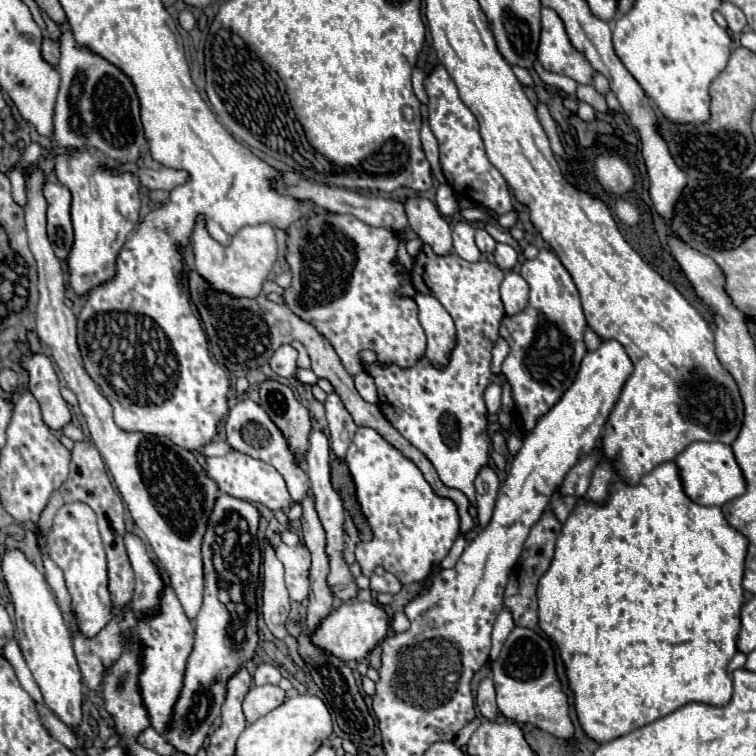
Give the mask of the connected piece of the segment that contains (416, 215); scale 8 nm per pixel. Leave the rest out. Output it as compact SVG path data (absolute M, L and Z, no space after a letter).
M424 197L406 199L406 215L410 227L436 255L452 253L452 229L432 201Z

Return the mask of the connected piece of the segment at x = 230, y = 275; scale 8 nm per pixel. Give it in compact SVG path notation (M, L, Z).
M198 219L194 235L192 235L196 273L210 283L214 291L222 291L230 297L258 297L262 293L262 285L268 279L274 263L276 263L276 235L274 227L262 223L258 227L240 229L230 245L216 243L208 231L204 229L204 221Z

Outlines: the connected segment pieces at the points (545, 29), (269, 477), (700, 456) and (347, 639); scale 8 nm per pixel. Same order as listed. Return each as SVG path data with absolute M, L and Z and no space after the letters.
M542 7L542 33L536 55L546 71L564 73L566 77L572 77L576 83L582 85L592 83L594 77L592 65L582 53L578 53L572 47L564 31L562 19L554 9L548 7Z
M230 451L224 457L208 457L206 459L206 471L218 483L220 491L228 493L232 497L262 503L270 511L278 511L278 509L284 511L292 505L292 497L288 495L288 489L286 489L286 483L282 479L282 475L272 465L268 465L264 461L258 461L258 459L252 459L246 453Z
M698 441L698 443L690 443L676 459L674 463L678 465L680 471L680 479L682 479L682 487L684 493L698 505L724 505L726 501L740 497L746 491L746 481L742 477L742 471L734 459L734 453L730 449L730 445L718 443L718 441Z
M348 601L348 603L342 603L332 613L328 613L324 619L320 619L318 627L310 635L310 641L320 651L332 653L334 657L338 657L342 661L360 661L370 653L372 647L376 647L386 637L388 627L390 627L388 617L378 603Z

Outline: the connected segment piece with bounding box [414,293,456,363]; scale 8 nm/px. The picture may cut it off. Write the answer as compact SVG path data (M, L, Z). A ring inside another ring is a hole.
M416 293L414 299L420 309L420 323L428 337L426 355L432 359L432 363L444 363L444 359L448 359L448 351L452 351L456 345L456 327L452 323L452 317L430 295Z

